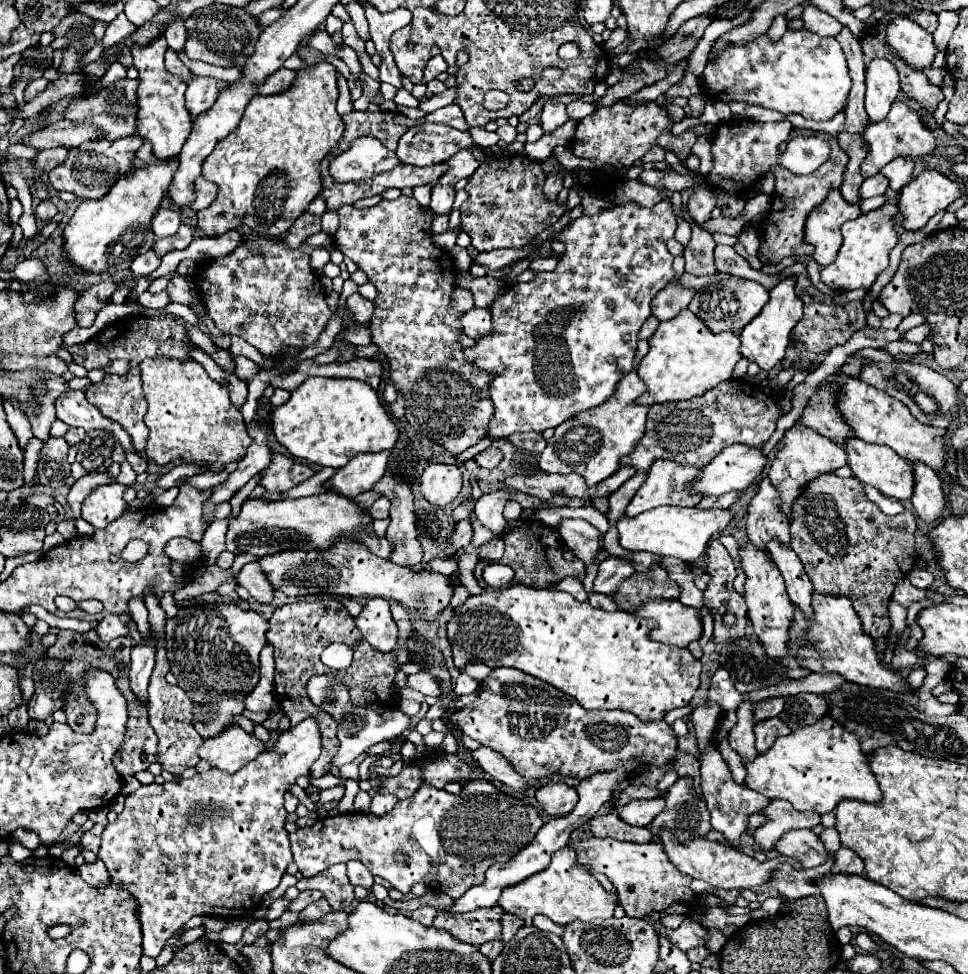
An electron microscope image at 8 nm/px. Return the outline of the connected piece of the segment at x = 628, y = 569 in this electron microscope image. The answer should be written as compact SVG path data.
M607 557L599 563L599 571L595 577L593 591L613 595L619 581L625 581L625 577L633 575L633 563L629 557Z

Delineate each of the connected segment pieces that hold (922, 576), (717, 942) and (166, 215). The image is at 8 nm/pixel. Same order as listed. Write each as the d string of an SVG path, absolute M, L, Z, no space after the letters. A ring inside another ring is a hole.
M913 567L907 577L909 577L911 585L915 585L919 589L927 589L933 583L933 575L929 571L925 571L925 569L919 569L919 567Z
M711 929L711 935L709 935L709 939L705 939L705 947L711 951L711 953L719 953L721 951L721 947L725 945L725 937L723 937L723 933L721 931L717 931L717 929Z
M159 209L157 215L153 217L153 233L157 237L171 237L175 235L175 231L179 229L181 225L181 219L179 219L179 213L175 211L169 211L169 209Z

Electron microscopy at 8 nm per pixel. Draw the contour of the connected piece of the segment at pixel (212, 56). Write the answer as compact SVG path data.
M211 5L205 7L203 11L195 11L195 15L191 15L185 21L185 27L187 27L185 41L187 57L219 67L243 67L245 59L249 59L249 55L253 53L261 33L261 27L249 13L245 13L245 9L223 5Z

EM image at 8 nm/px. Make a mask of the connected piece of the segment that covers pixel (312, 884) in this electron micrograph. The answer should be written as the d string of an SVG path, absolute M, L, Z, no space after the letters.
M343 863L333 865L315 877L309 877L309 879L303 877L301 881L297 881L297 889L299 891L303 891L303 889L321 891L327 897L331 909L349 909L355 901L353 885L347 879L347 871L345 871Z

